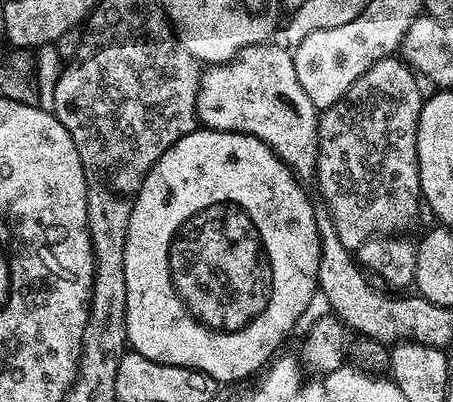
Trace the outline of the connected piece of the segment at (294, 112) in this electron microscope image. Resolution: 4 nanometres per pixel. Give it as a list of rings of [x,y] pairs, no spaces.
[[[269,41],[250,45],[242,49],[229,63],[205,66],[200,76],[200,88],[196,98],[196,117],[205,128],[214,131],[233,131],[258,137],[258,141],[268,146],[292,170],[297,179],[307,181],[318,171],[320,157],[316,132],[318,109],[310,101],[310,97],[306,97],[302,84],[298,81],[298,73],[294,73],[292,51],[287,46],[277,43]]]

